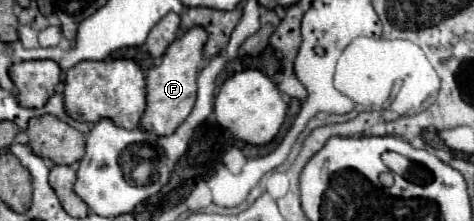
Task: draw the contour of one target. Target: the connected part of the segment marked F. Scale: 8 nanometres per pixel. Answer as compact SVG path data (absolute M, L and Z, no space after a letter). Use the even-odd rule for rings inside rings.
M196 25L188 29L180 39L176 39L164 53L162 63L152 67L146 77L146 111L142 117L144 129L154 135L172 135L176 127L186 119L196 101L196 75L202 63L202 51L208 35L204 27Z

